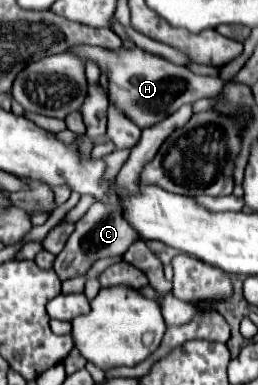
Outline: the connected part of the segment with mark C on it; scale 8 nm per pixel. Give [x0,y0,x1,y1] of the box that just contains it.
[53,201,139,281]

